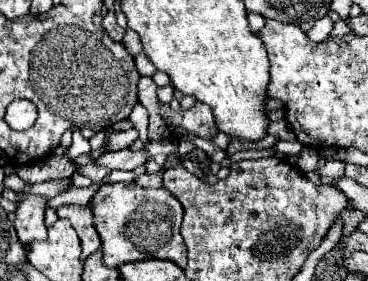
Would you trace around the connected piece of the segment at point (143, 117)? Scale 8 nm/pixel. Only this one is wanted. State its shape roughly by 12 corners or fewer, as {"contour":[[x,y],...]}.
{"contour":[[140,103],[129,116],[139,139],[148,142],[149,114]]}

